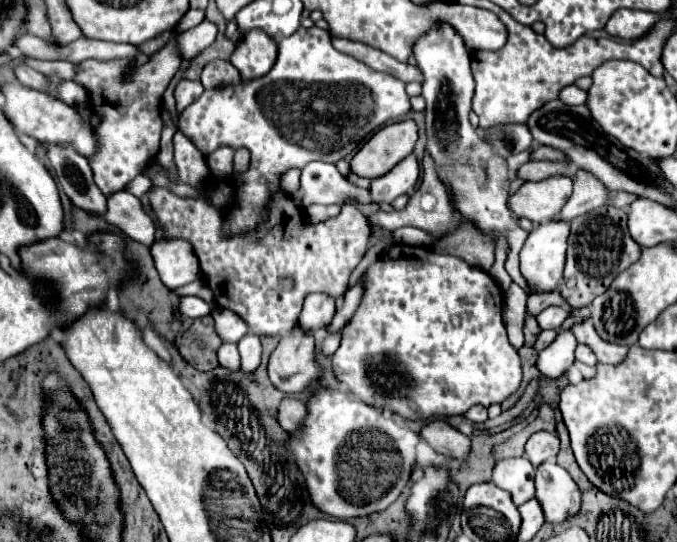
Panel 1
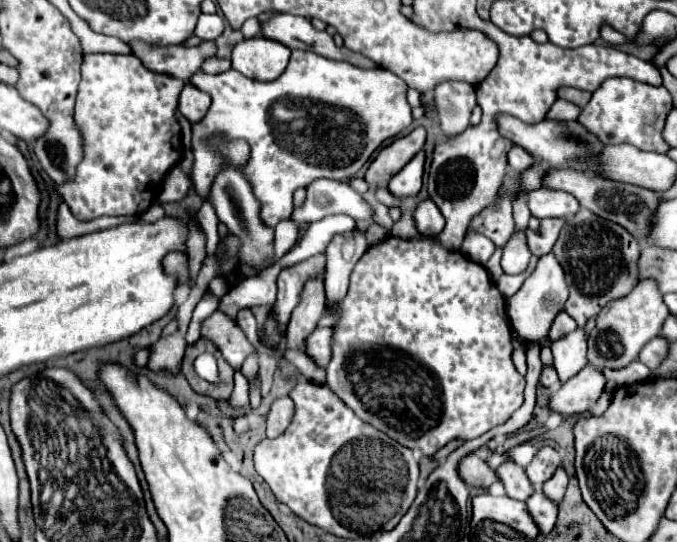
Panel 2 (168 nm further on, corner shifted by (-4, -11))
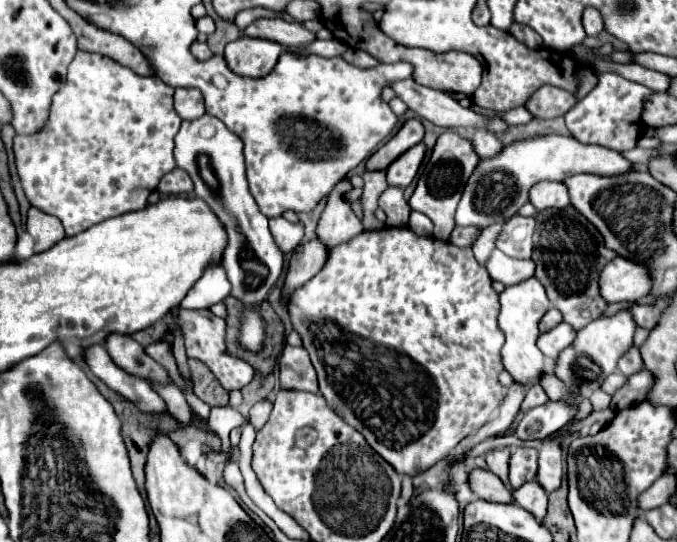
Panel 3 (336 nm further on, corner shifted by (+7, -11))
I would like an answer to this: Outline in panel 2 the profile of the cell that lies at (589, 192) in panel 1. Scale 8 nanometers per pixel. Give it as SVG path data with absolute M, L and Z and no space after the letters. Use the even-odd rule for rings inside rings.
M541 219L541 225L537 231L527 229L525 237L527 237L527 247L529 247L531 255L535 255L535 257L547 255L551 251L553 243L557 241L563 225L565 225L565 219Z

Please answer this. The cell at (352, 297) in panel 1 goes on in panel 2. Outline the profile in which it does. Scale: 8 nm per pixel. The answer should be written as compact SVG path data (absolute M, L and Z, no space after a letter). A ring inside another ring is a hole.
M325 327L325 329L315 329L307 339L305 353L323 369L327 367L327 363L331 359L331 349L329 349L331 335L333 335L333 329Z

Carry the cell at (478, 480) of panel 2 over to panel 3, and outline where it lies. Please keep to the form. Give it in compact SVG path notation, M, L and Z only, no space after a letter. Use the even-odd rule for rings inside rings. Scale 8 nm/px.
M470 469L468 473L468 485L470 489L486 501L494 501L494 503L508 503L512 501L512 491L490 471L486 469Z

